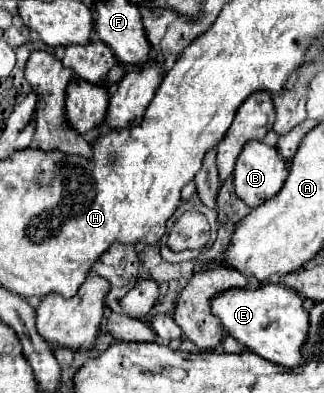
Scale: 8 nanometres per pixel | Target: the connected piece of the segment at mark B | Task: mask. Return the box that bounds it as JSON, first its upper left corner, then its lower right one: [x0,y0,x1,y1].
[235,141,287,207]

